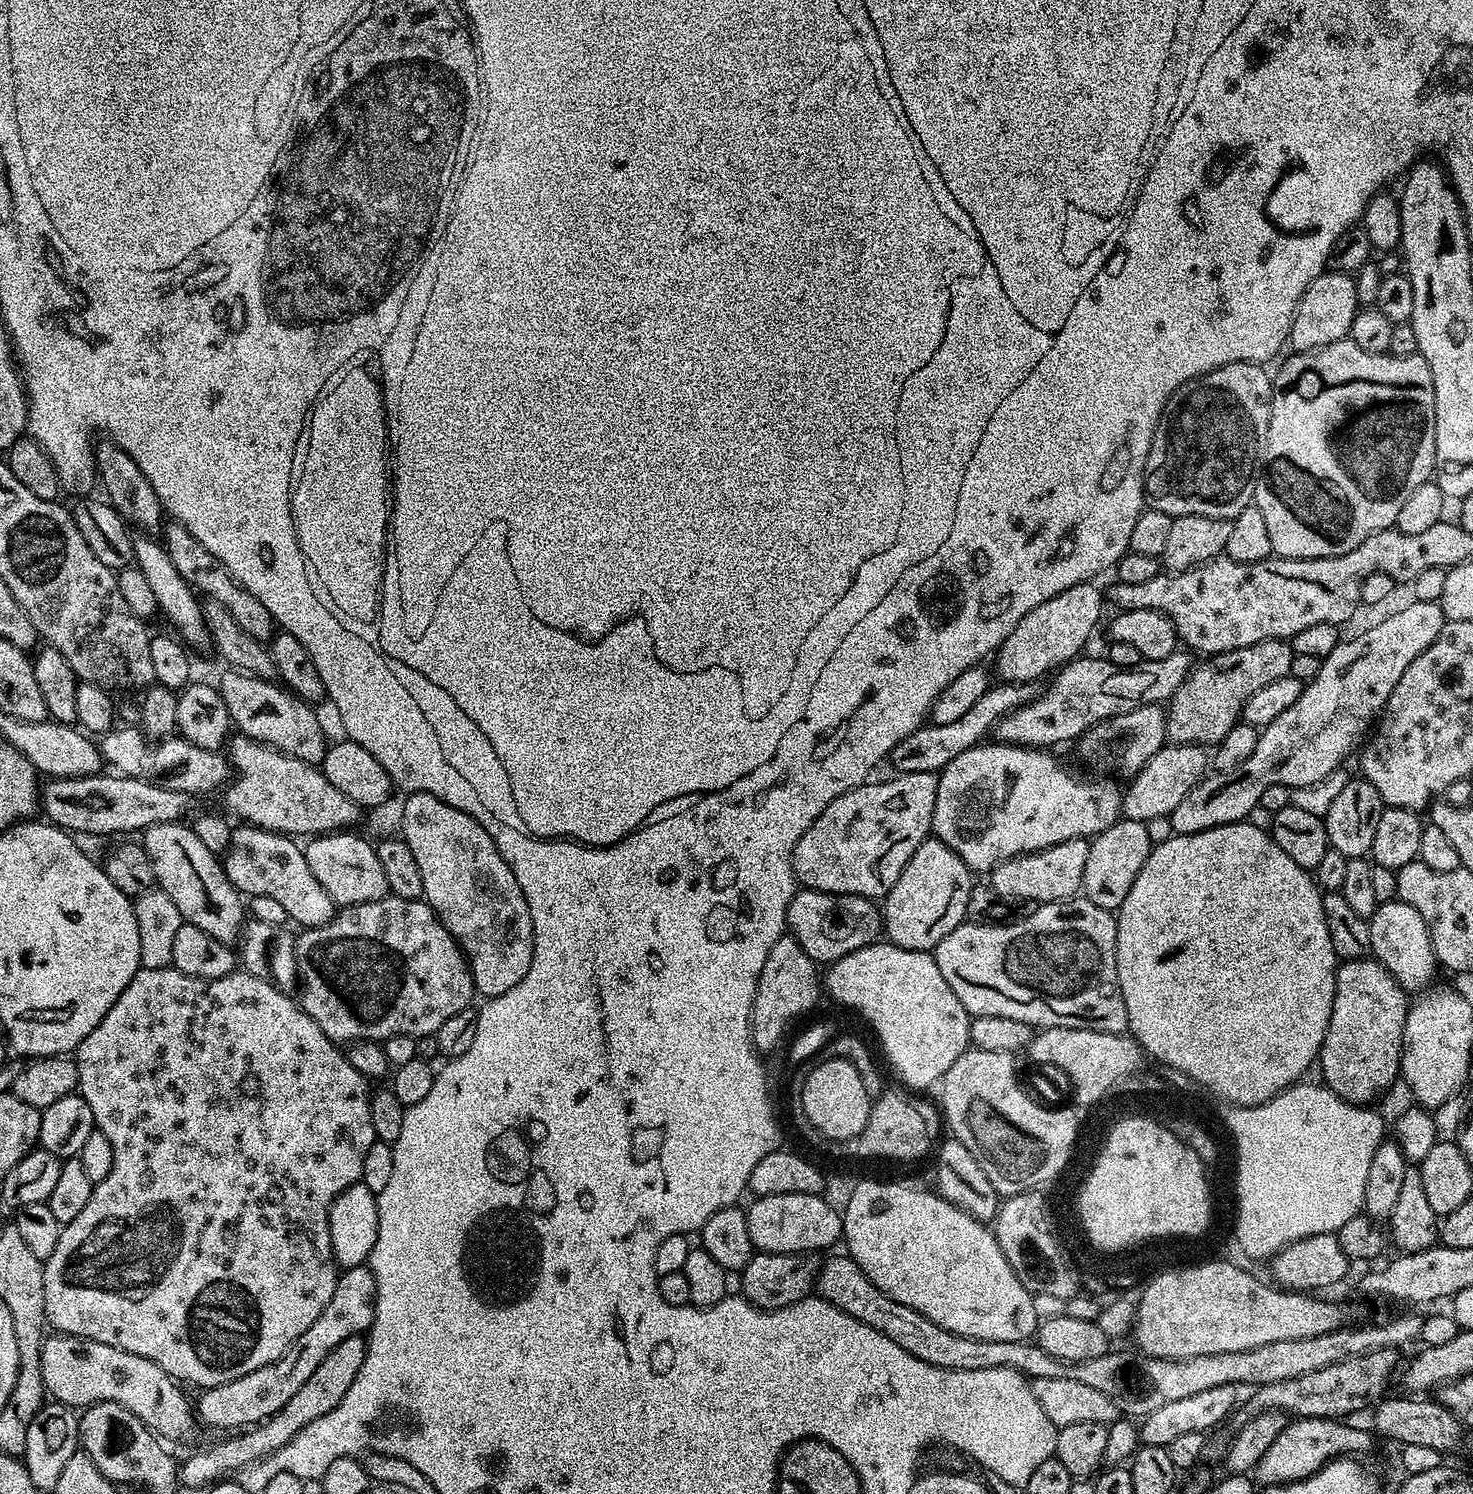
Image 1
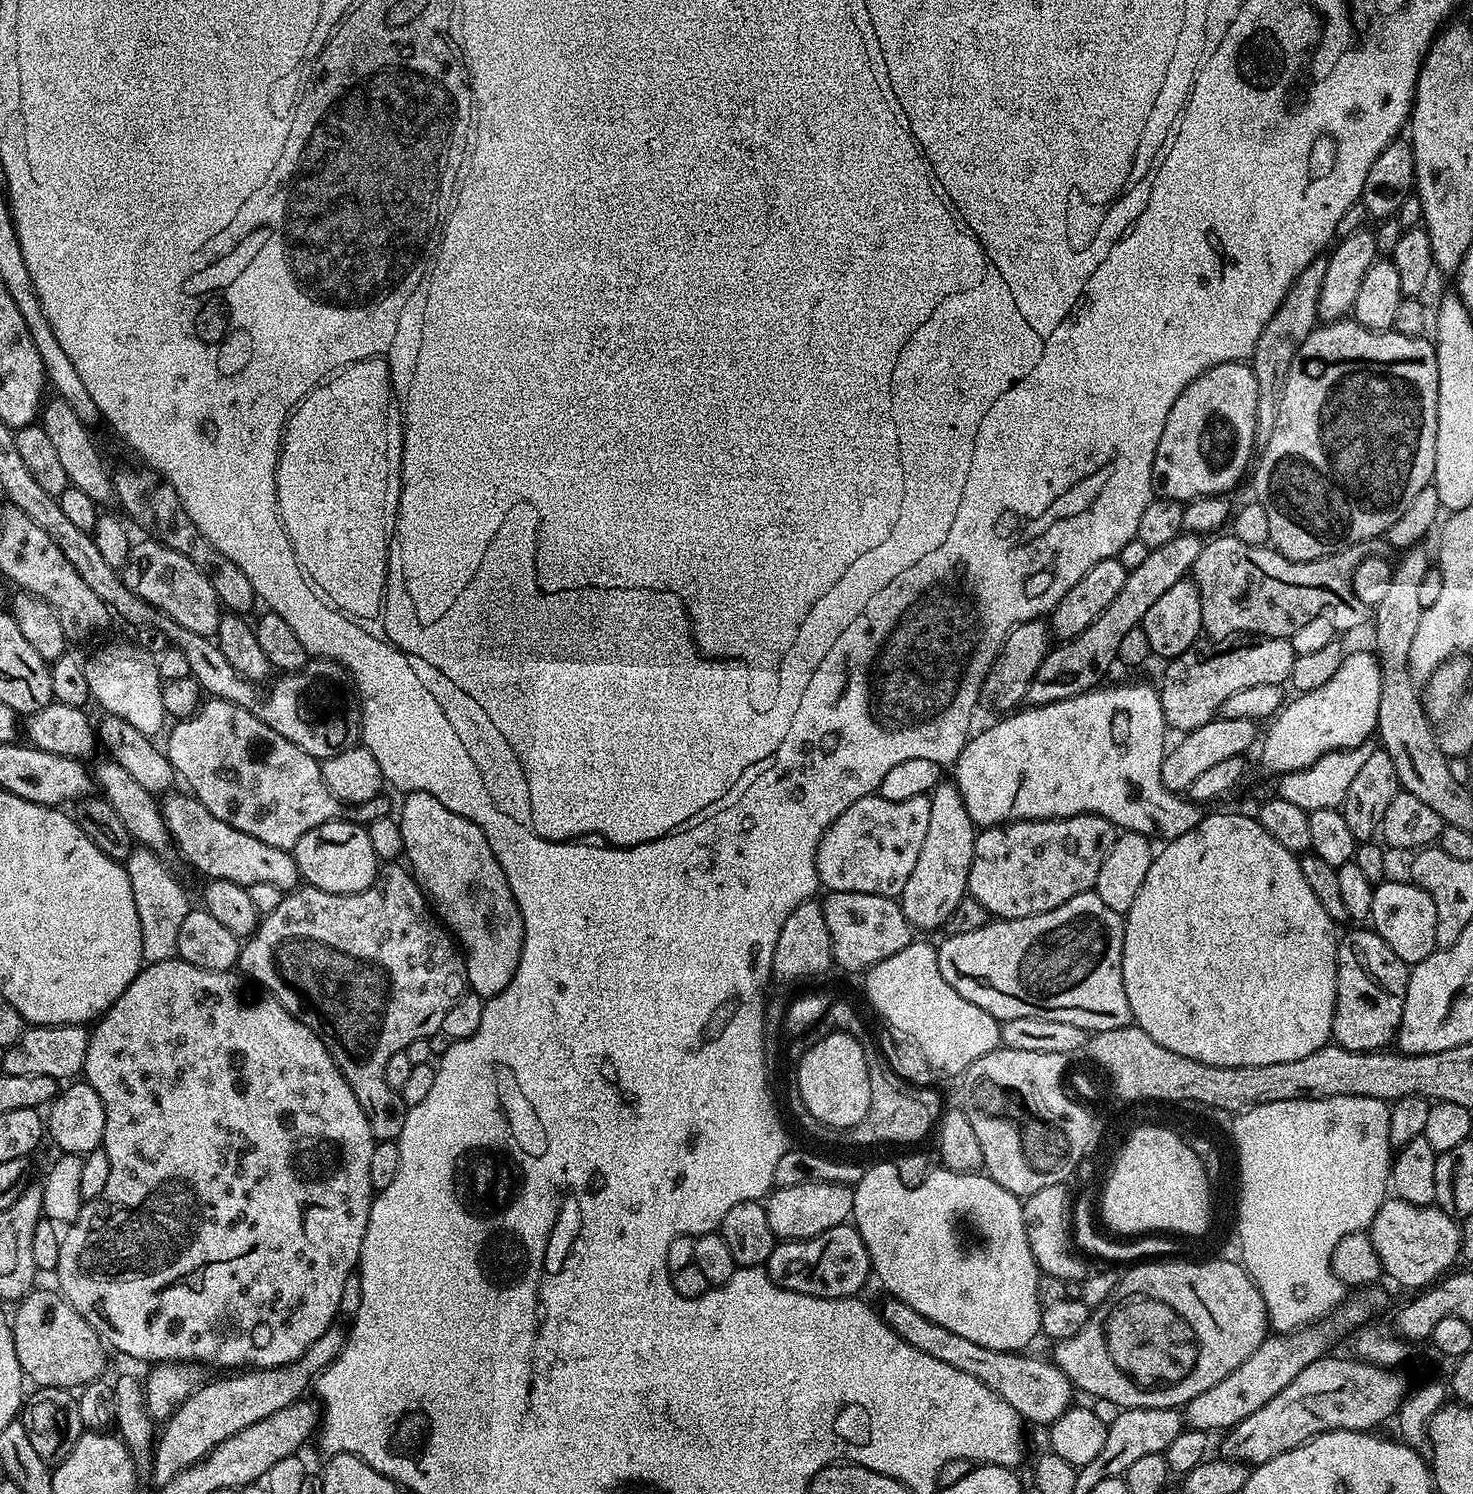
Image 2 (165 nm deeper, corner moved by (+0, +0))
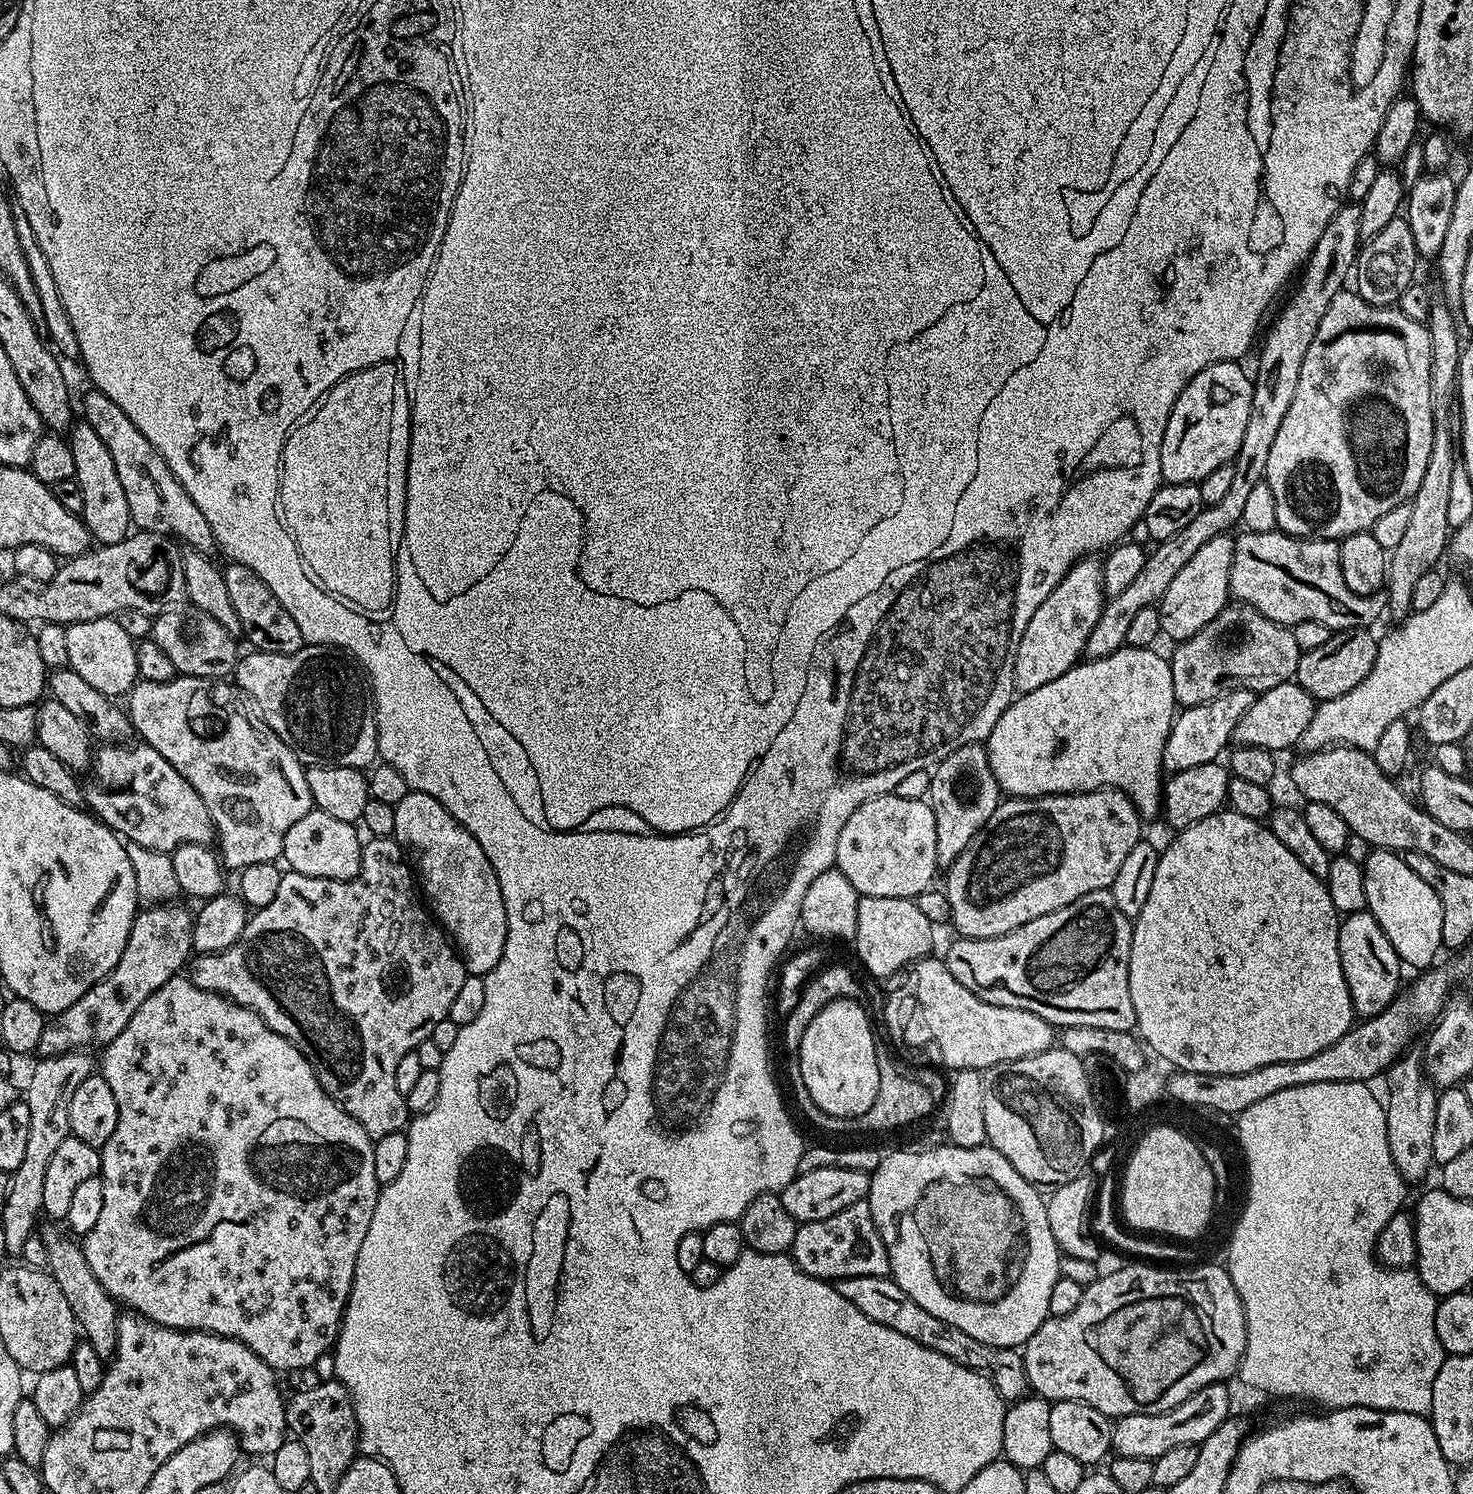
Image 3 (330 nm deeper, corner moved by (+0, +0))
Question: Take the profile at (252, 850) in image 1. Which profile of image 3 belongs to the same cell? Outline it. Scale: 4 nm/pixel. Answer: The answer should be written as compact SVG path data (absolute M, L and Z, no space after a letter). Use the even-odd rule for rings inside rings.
M136 742L133 748L126 747L130 746L105 743L95 749L89 780L82 784L92 815L124 840L150 850L170 854L183 844L211 845L216 840L216 827L198 790L149 744Z

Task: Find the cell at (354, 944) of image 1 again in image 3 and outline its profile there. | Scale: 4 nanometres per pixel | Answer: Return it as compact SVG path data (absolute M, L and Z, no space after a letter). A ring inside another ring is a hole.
M377 836L363 845L360 853L360 872L349 880L310 878L306 874L285 871L278 882L278 894L274 897L274 902L270 902L270 906L265 908L255 909L249 915L248 924L242 930L238 942L234 942L234 946L230 946L224 952L197 955L191 964L190 979L194 982L194 986L207 992L216 992L219 996L226 996L235 1004L241 1004L257 1012L266 1022L266 1026L270 1026L270 1030L282 1034L282 1038L286 1038L303 1056L308 1057L322 1090L326 1090L330 1098L338 1101L342 1110L346 1110L346 1114L350 1114L350 1118L358 1121L362 1130L366 1130L366 1134L373 1138L407 1129L410 1123L408 1102L398 1090L394 1079L398 1062L406 1054L417 1051L421 1047L419 1044L423 1040L425 1043L431 1037L438 1022L448 1019L450 1005L457 997L458 989L462 987L466 975L459 951L443 927L434 919L433 913L426 907L418 891L414 869L406 859L406 853L400 843L392 836Z

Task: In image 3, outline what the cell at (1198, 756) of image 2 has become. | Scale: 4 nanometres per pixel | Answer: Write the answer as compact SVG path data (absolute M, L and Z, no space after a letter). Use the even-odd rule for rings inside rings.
M1289 682L1282 686L1274 686L1270 690L1259 693L1256 700L1238 718L1238 726L1234 726L1232 740L1237 745L1260 747L1273 754L1280 754L1283 748L1296 748L1302 738L1302 732L1314 718L1318 702L1302 686Z

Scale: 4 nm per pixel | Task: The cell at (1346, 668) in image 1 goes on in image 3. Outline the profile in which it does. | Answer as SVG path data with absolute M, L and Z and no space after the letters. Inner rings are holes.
M1125 646L1106 658L1085 659L1083 662L1078 662L1070 671L1062 674L1062 678L1054 678L1054 682L1050 682L1046 686L1038 686L1038 690L1030 690L1017 695L1013 699L1012 705L1002 714L1002 718L998 718L994 730L986 741L990 770L998 782L1001 793L1012 798L1019 798L1022 796L1057 796L1067 792L1093 792L1099 788L1119 788L1132 799L1132 804L1141 817L1159 817L1162 812L1162 775L1160 776L1160 772L1165 771L1164 747L1166 738L1172 729L1174 713L1177 711L1178 705L1174 698L1171 663L1165 657L1163 660L1156 651L1155 647L1130 648Z

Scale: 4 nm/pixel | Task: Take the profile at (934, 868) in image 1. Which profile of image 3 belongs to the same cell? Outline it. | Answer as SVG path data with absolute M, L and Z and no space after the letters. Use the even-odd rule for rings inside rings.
M983 743L967 744L954 750L931 769L932 781L928 784L926 799L932 805L934 826L938 836L936 863L947 870L959 858L962 850L970 846L974 834L986 826L990 814L1000 804L1002 793L990 770L988 749Z

